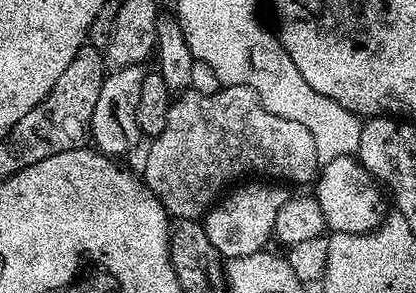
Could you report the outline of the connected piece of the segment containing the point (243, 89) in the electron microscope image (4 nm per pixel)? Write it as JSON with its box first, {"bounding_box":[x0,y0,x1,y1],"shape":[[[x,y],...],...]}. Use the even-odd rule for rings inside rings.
{"bounding_box":[141,86,321,220],"shape":[[[223,86],[212,94],[202,94],[190,88],[182,91],[172,101],[164,130],[156,138],[150,139],[150,142],[152,148],[141,176],[147,187],[154,192],[155,198],[166,208],[168,215],[174,219],[197,220],[204,217],[228,187],[248,176],[311,184],[321,166],[317,144],[313,144],[313,136],[305,124],[273,116],[273,112],[261,104],[257,92],[248,86]]]}

